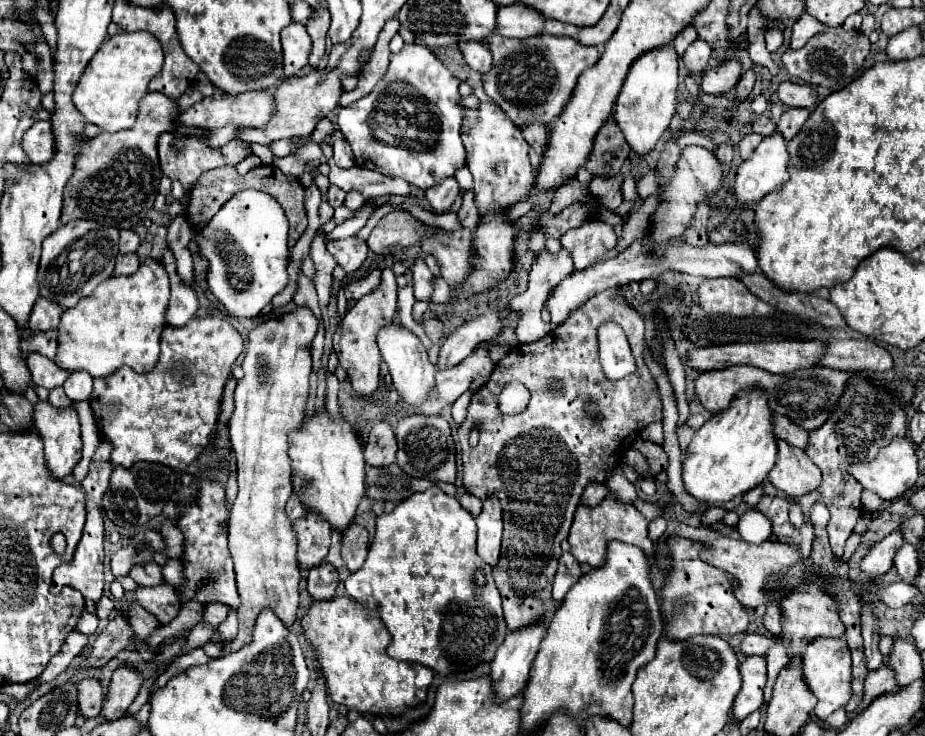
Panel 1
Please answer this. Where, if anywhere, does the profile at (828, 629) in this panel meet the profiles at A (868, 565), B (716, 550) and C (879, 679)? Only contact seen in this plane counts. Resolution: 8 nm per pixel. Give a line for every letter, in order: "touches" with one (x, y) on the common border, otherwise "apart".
A: apart
B: touches (804, 586)
C: apart

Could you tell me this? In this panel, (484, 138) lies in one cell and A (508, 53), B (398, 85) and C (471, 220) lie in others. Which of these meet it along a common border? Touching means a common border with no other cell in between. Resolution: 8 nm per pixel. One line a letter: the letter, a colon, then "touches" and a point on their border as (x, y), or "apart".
A: touches (505, 113)
B: touches (462, 138)
C: touches (475, 204)

